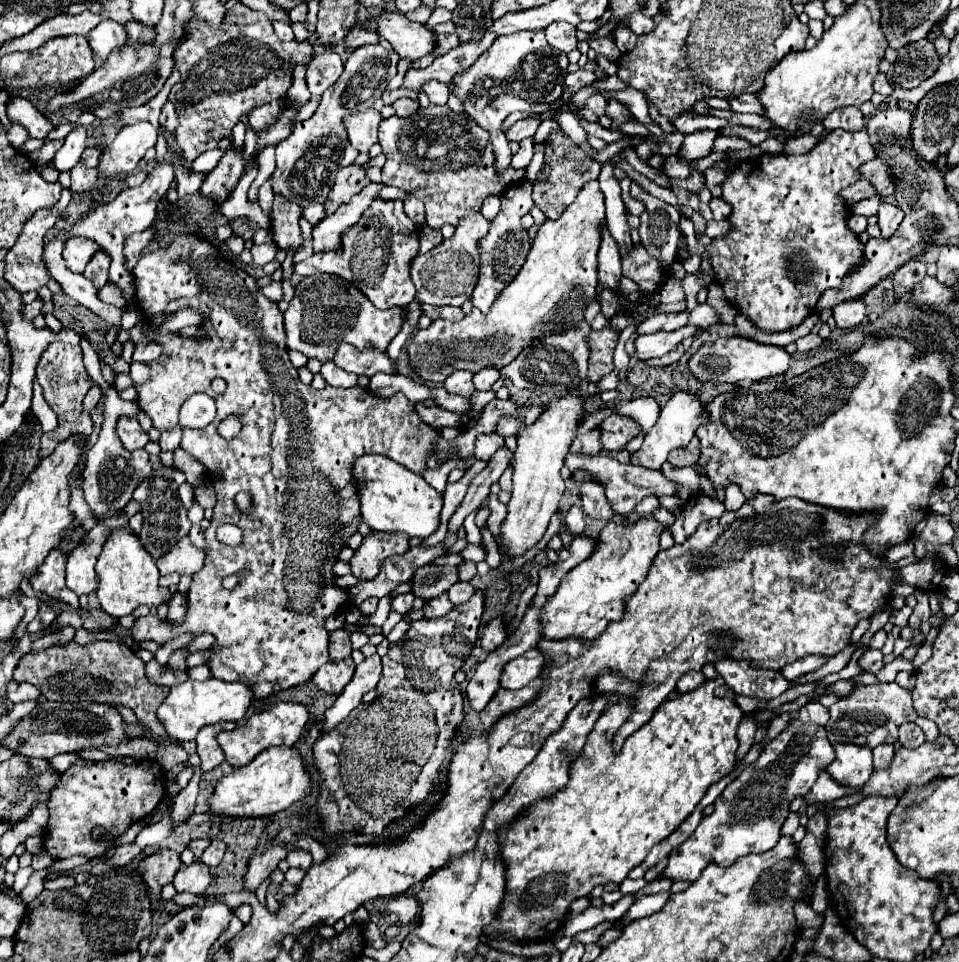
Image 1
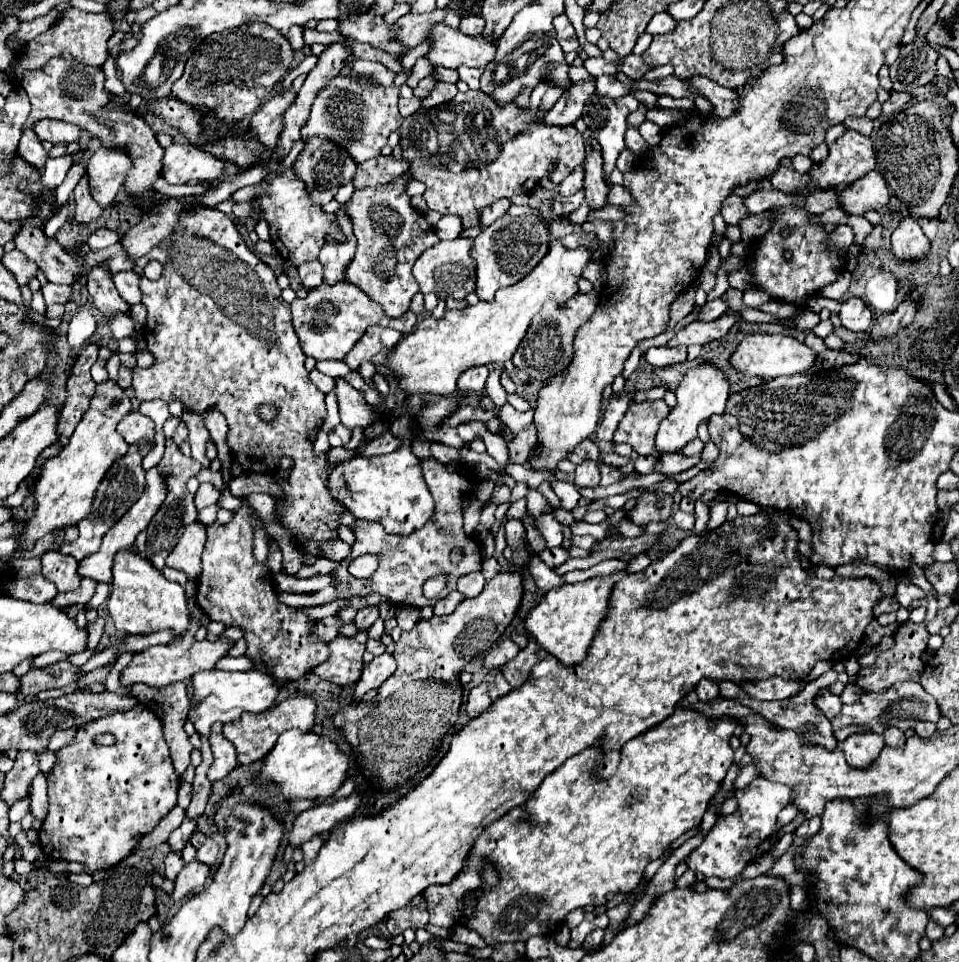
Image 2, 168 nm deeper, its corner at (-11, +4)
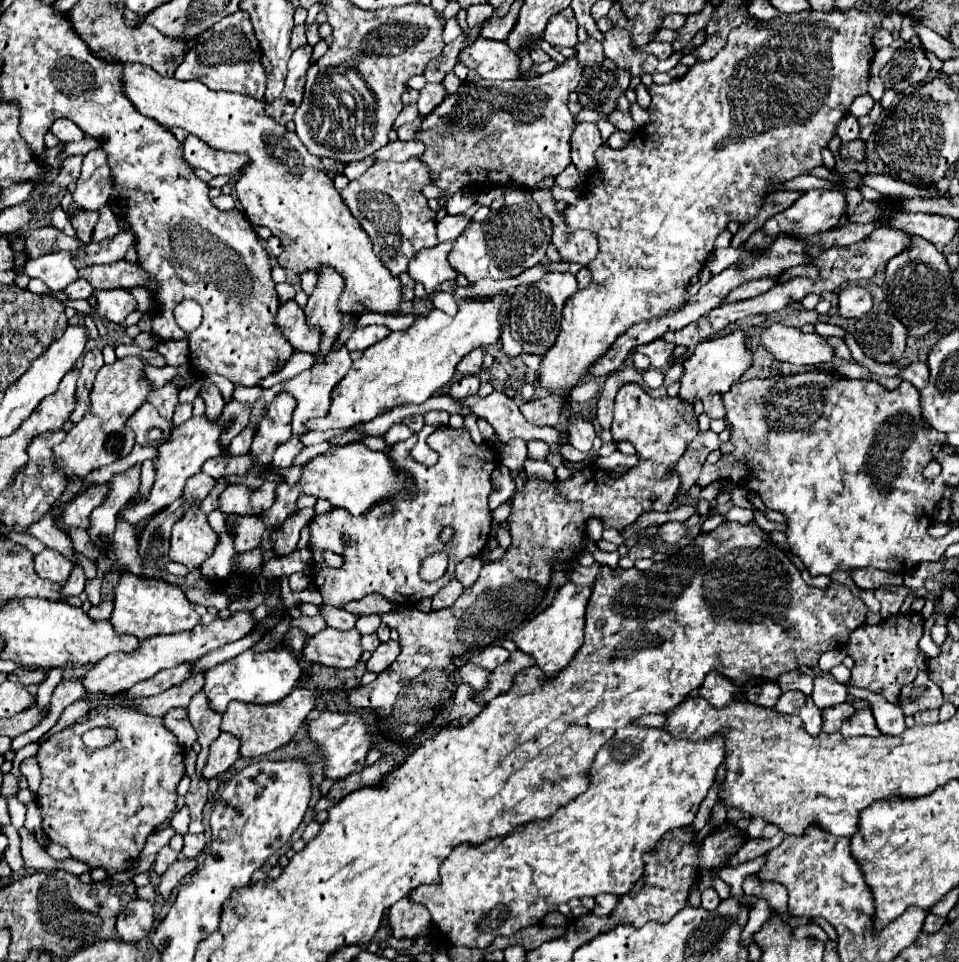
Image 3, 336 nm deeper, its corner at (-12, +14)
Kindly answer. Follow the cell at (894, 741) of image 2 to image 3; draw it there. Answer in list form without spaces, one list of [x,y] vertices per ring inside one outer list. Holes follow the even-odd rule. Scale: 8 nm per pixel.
[[[846,684],[848,694],[854,698],[862,698],[868,700],[872,704],[872,714],[876,718],[876,726],[880,728],[882,734],[890,734],[890,736],[900,736],[906,730],[904,724],[904,714],[896,704],[886,702],[884,698],[880,698],[878,694],[872,694],[870,690],[862,690],[862,688],[854,688],[850,684]]]

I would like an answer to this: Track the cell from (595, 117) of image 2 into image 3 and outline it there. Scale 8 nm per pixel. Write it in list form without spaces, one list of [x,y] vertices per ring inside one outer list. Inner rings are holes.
[[[604,60],[600,66],[592,66],[592,70],[584,70],[580,86],[576,88],[578,102],[584,108],[598,110],[602,114],[612,114],[616,110],[618,98],[626,92],[630,84],[630,72],[612,66],[612,62]]]

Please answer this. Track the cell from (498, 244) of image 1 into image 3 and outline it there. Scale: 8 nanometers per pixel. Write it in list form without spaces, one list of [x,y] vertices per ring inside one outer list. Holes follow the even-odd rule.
[[[528,192],[528,214],[522,214],[522,206],[518,206],[518,202],[514,204],[508,198],[504,206],[500,210],[492,210],[492,214],[484,222],[470,222],[464,232],[454,240],[448,258],[452,266],[456,266],[456,270],[468,278],[470,284],[482,278],[504,280],[518,276],[524,270],[542,262],[550,240],[552,222],[540,212]]]

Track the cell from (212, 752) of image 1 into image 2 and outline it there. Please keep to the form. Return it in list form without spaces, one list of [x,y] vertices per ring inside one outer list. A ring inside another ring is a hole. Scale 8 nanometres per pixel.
[[[215,724],[211,728],[211,736],[209,736],[209,742],[211,742],[211,748],[213,748],[213,764],[207,772],[207,778],[213,782],[213,780],[221,780],[225,778],[235,766],[237,766],[237,752],[235,752],[235,746],[223,736],[221,732],[223,724]]]

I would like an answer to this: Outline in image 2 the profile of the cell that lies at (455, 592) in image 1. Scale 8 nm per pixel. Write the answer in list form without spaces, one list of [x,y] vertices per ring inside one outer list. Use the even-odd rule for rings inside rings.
[[[473,572],[473,574],[467,574],[467,576],[461,576],[457,580],[457,590],[465,596],[465,598],[475,598],[481,594],[485,586],[485,578],[481,572]]]

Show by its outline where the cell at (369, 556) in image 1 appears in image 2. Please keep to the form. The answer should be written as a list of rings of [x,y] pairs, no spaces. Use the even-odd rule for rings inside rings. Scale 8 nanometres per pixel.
[[[435,458],[421,460],[421,472],[425,476],[425,482],[429,486],[431,496],[435,498],[435,512],[433,512],[431,520],[421,530],[417,530],[409,536],[387,534],[383,530],[383,526],[377,526],[377,524],[365,522],[365,520],[357,520],[351,526],[351,530],[355,534],[355,544],[351,546],[351,554],[345,560],[341,560],[339,566],[331,574],[339,600],[351,600],[357,596],[381,594],[395,606],[415,606],[415,608],[433,606],[437,602],[437,598],[427,600],[423,596],[423,584],[429,578],[433,578],[437,574],[445,574],[449,578],[447,586],[439,594],[439,598],[445,598],[449,592],[455,590],[455,582],[459,576],[481,570],[481,560],[483,560],[481,542],[475,536],[465,534],[465,530],[463,530],[463,498],[471,494],[475,476],[467,468],[449,472],[447,466]],[[453,546],[461,546],[465,550],[465,556],[457,566],[449,562],[449,552]],[[363,554],[377,556],[379,566],[371,578],[355,580],[351,574],[347,574],[347,566],[353,558],[363,556]]]

